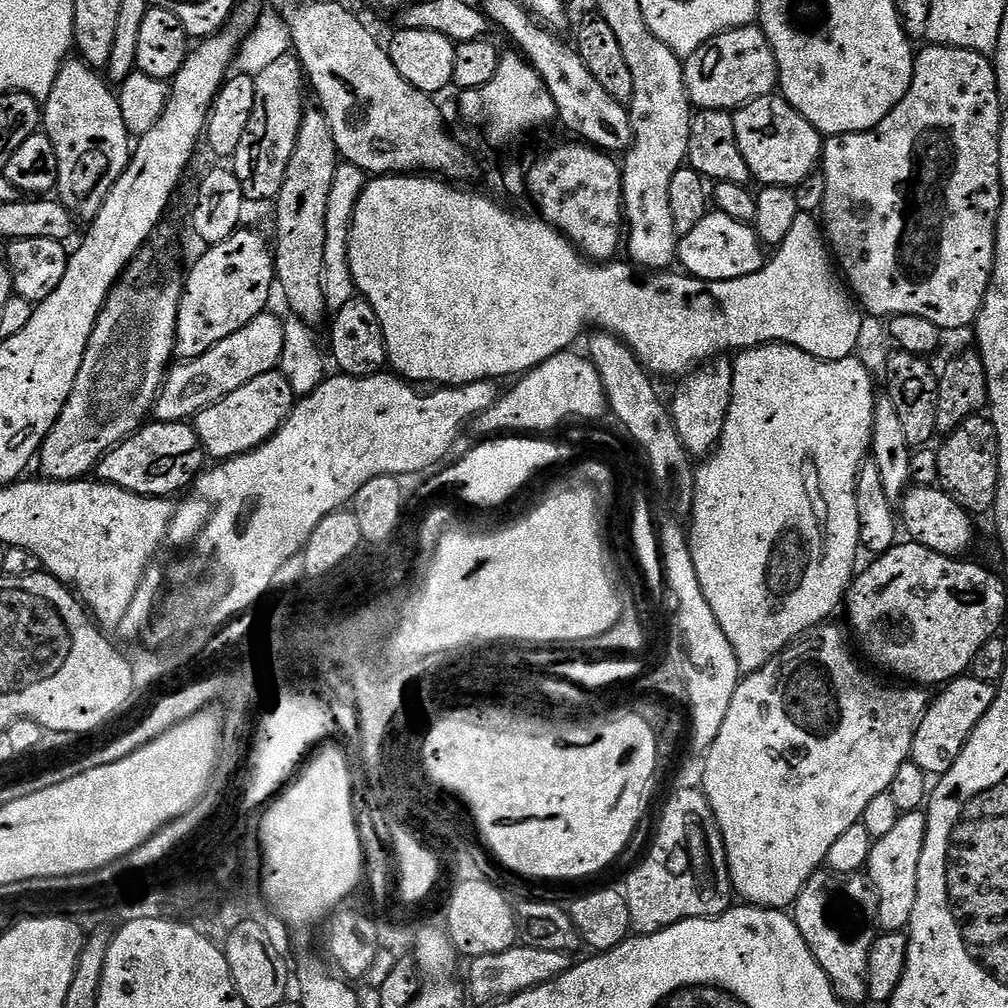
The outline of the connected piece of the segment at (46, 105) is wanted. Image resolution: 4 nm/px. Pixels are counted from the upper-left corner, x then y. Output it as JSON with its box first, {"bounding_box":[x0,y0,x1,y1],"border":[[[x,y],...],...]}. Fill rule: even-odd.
{"bounding_box":[42,58,130,221],"border":[[[69,58],[58,70],[54,90],[43,101],[42,131],[52,139],[58,154],[56,192],[60,203],[72,211],[73,217],[92,221],[114,182],[128,168],[130,133],[122,122],[119,95],[97,69],[79,58]]]}

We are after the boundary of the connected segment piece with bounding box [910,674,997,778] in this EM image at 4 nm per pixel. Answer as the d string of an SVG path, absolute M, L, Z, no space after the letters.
M971 674L959 676L944 684L939 689L940 696L931 697L928 709L920 720L912 739L911 760L922 766L922 770L927 772L929 777L939 778L947 774L954 762L958 762L958 754L962 754L974 726L982 722L982 714L990 710L996 697L996 689L996 684L982 682Z

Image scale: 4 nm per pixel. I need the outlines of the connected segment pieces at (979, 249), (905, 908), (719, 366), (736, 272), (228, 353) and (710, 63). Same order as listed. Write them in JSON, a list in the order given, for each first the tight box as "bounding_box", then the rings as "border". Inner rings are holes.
[{"bounding_box":[822,44,1002,329],"border":[[[932,44],[915,53],[910,90],[906,98],[882,118],[878,126],[865,132],[851,132],[830,136],[822,144],[822,172],[824,168],[824,216],[822,227],[827,243],[842,269],[843,279],[865,313],[891,318],[902,314],[918,314],[918,318],[930,318],[934,326],[971,329],[976,315],[982,310],[986,290],[990,286],[992,267],[996,257],[996,223],[1000,213],[1002,189],[1000,187],[1000,95],[996,81],[996,65],[983,52],[947,48],[944,44]]]},{"bounding_box":[866,811,927,932],"border":[[[923,811],[902,812],[898,822],[870,850],[866,875],[872,881],[878,898],[879,927],[885,932],[904,932],[914,914],[914,898],[918,898],[918,858],[926,842],[927,815]]]},{"bounding_box":[670,355,734,458],"border":[[[727,355],[718,356],[693,368],[677,383],[681,384],[677,386],[676,393],[672,396],[672,404],[670,400],[670,411],[676,433],[688,455],[693,458],[707,457],[720,443],[734,386],[733,361],[728,359]]]},{"bounding_box":[678,210,766,280],"border":[[[712,210],[690,230],[690,234],[679,237],[678,264],[687,275],[699,280],[733,280],[746,278],[766,263],[765,245],[756,237],[753,225],[734,222],[726,214]],[[684,267],[684,268],[683,268]]]},{"bounding_box":[154,310,284,422],"border":[[[265,310],[255,316],[242,330],[234,330],[230,338],[222,338],[206,354],[193,360],[173,363],[164,377],[164,385],[156,396],[154,416],[157,421],[188,422],[214,402],[226,398],[234,390],[262,378],[262,374],[279,369],[284,341],[284,320],[276,317],[272,310]]]},{"bounding_box":[683,28,780,110],"border":[[[729,28],[710,38],[694,54],[683,61],[688,99],[697,109],[735,110],[759,96],[777,91],[780,75],[776,69],[774,50],[763,28]]]}]

